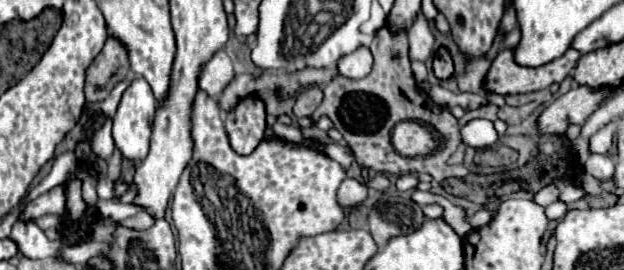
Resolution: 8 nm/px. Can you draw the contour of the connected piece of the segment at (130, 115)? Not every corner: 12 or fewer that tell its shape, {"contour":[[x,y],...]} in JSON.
{"contour":[[143,78],[123,92],[113,140],[125,158],[147,156],[155,98]]}

